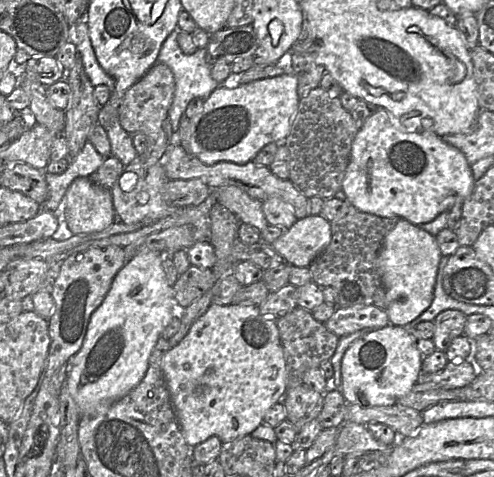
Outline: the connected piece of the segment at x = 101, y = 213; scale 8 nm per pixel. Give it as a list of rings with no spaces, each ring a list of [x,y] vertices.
[[[89,177],[76,178],[65,195],[62,227],[73,235],[92,234],[104,231],[116,220],[111,190],[93,183]]]

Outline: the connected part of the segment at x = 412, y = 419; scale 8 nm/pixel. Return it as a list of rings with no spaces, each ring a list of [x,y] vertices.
[[[347,403],[346,422],[384,424],[391,427],[399,438],[415,435],[424,425],[420,412],[401,405],[366,408]]]

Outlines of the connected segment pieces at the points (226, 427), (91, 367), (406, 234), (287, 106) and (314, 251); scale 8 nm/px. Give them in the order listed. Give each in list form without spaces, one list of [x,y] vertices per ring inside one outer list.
[[[211,304],[207,311],[194,321],[186,336],[174,347],[171,347],[162,359],[161,371],[175,410],[175,414],[183,432],[186,443],[191,447],[204,442],[211,436],[217,436],[225,442],[231,442],[251,433],[263,424],[266,413],[277,403],[282,402],[288,390],[288,376],[283,347],[281,345],[276,320],[263,316],[255,305],[217,305]]]
[[[146,248],[138,249],[128,258],[115,276],[112,285],[101,303],[92,313],[80,350],[71,358],[67,380],[68,390],[81,415],[104,414],[112,404],[132,391],[145,376],[149,357],[163,330],[177,314],[174,290],[167,282],[162,261],[164,255]]]
[[[400,219],[386,235],[378,254],[377,268],[386,290],[390,324],[408,325],[429,308],[442,257],[436,237],[405,219]]]
[[[294,74],[258,79],[233,89],[220,86],[206,99],[202,110],[187,122],[182,140],[183,148],[206,165],[251,162],[264,146],[288,136],[299,105],[297,87],[298,79]]]
[[[322,215],[298,219],[272,244],[284,262],[309,267],[331,242],[330,222]]]

